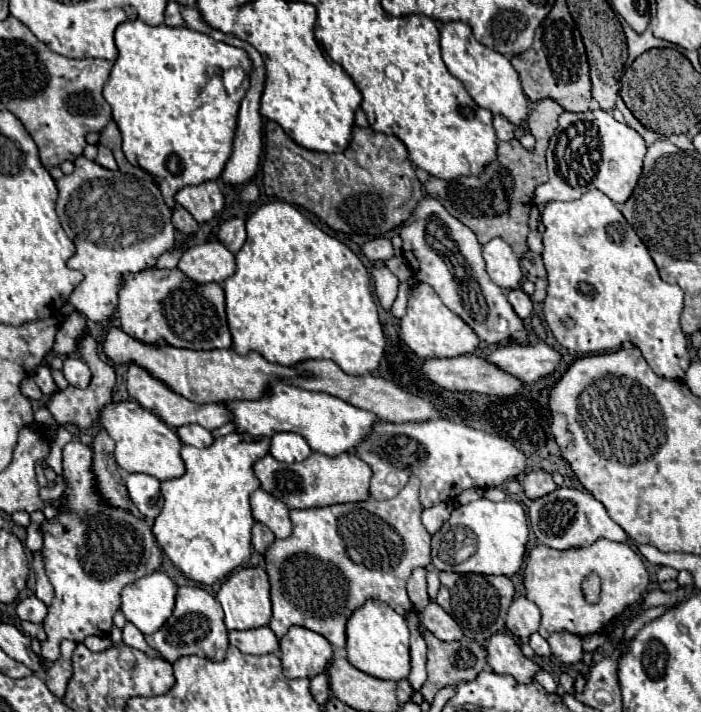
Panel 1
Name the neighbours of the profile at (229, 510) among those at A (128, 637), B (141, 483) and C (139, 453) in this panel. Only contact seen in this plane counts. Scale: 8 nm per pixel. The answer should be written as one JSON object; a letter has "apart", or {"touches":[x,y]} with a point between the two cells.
{"A":"apart","B":{"touches":[163,502]},"C":{"touches":[184,466]}}

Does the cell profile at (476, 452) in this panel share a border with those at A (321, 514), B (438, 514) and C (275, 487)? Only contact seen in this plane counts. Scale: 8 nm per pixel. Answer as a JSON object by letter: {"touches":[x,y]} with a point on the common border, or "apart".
{"A":{"touches":[402,488]},"B":{"touches":[439,502]},"C":{"touches":[371,471]}}

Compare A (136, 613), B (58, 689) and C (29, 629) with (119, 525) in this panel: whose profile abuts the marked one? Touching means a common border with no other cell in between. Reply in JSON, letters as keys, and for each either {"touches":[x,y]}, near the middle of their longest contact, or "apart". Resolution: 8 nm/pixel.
{"A":{"touches":[132,582]},"B":{"touches":[70,640]},"C":{"touches":[45,632]}}

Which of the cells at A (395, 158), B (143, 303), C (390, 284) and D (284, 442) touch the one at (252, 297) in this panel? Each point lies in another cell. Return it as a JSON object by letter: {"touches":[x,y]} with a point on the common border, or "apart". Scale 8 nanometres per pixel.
{"A":{"touches":[292,204]},"B":{"touches":[226,315]},"C":{"touches":[373,292]},"D":"apart"}

